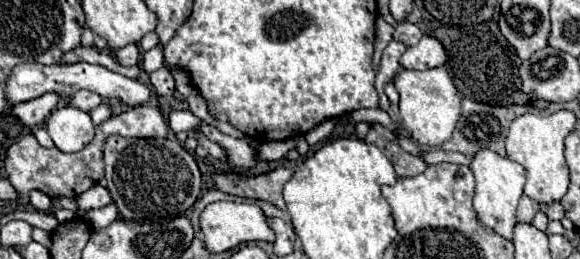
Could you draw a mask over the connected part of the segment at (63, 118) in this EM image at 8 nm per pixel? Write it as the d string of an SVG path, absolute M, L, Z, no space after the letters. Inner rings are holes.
M60 106L46 120L46 130L62 152L78 152L94 138L94 124L90 116L72 106Z

